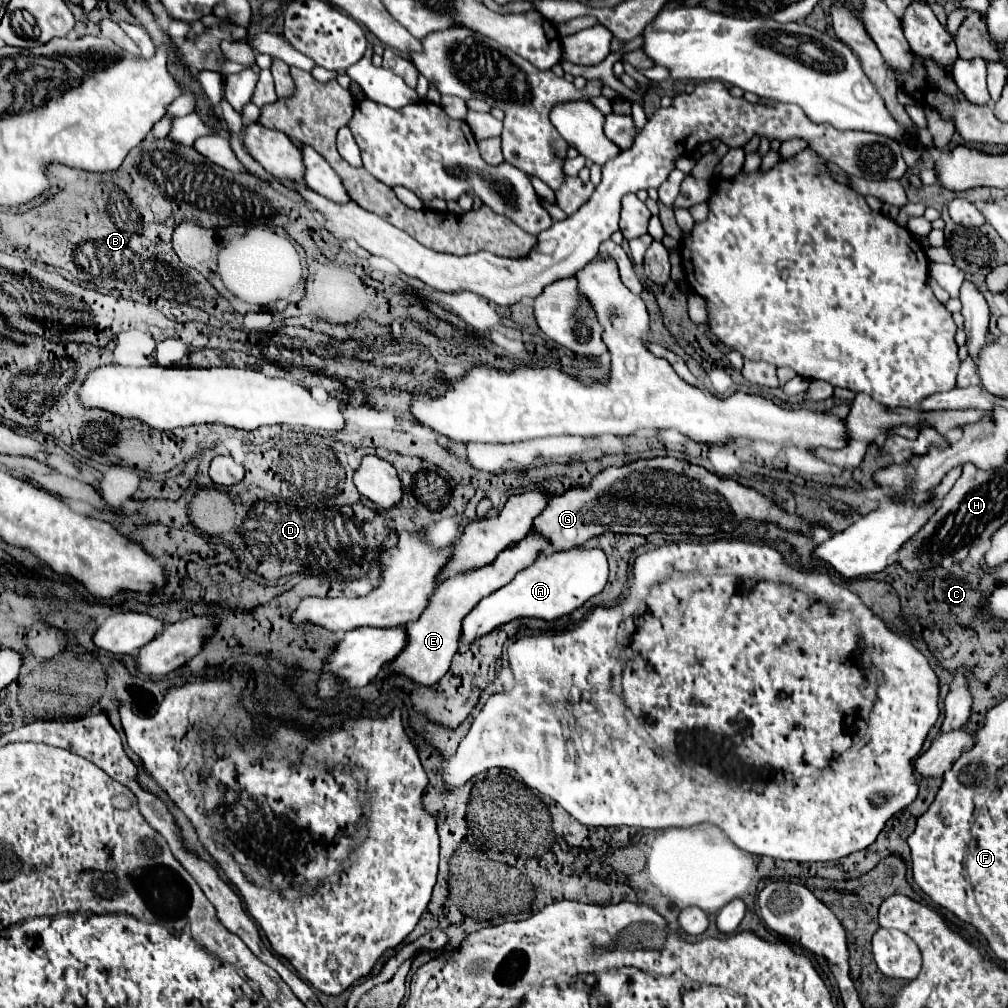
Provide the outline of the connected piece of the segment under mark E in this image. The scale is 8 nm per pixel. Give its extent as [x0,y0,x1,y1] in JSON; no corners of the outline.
[390,530,550,686]

